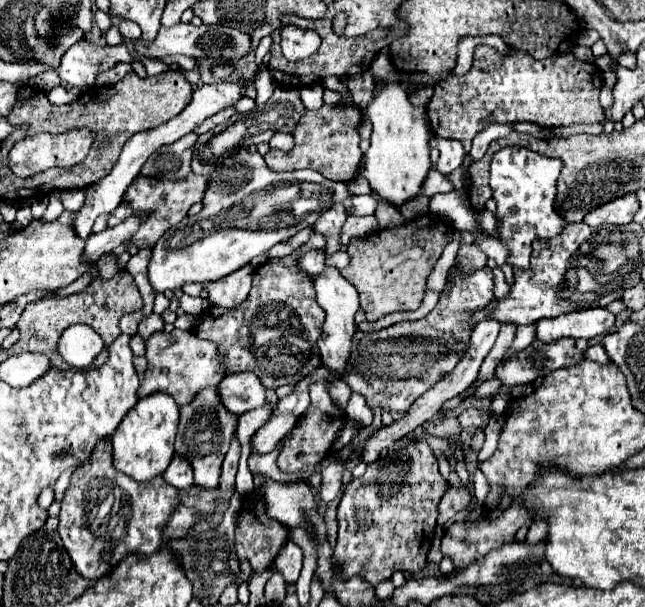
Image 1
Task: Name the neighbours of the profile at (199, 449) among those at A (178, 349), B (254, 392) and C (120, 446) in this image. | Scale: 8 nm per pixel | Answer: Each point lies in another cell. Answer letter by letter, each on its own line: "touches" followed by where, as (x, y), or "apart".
A: touches (197, 393)
B: touches (224, 404)
C: touches (177, 430)

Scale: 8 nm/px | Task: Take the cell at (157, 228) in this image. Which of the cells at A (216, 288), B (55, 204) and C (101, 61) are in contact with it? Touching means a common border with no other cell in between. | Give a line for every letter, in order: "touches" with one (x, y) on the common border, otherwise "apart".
A: apart
B: apart
C: apart

